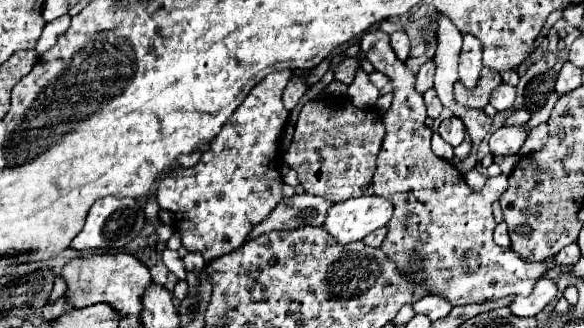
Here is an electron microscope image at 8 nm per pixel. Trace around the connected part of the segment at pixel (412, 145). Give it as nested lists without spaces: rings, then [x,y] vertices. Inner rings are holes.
[[[369,31],[363,35],[361,39],[361,53],[371,61],[371,65],[385,73],[391,81],[393,81],[393,103],[389,107],[389,111],[383,115],[383,125],[385,125],[385,137],[383,137],[383,145],[381,151],[377,155],[377,169],[373,175],[373,189],[377,197],[383,197],[387,201],[393,203],[395,211],[391,221],[387,223],[387,237],[381,245],[381,251],[391,257],[391,261],[395,263],[395,267],[409,277],[411,283],[421,285],[423,289],[427,289],[431,295],[443,297],[447,301],[451,301],[451,305],[471,305],[471,303],[483,303],[483,301],[491,301],[491,299],[501,299],[507,295],[527,295],[531,293],[535,281],[549,273],[549,269],[543,269],[543,263],[527,263],[523,261],[517,253],[513,253],[511,249],[499,247],[493,241],[493,229],[495,229],[495,219],[491,213],[491,203],[497,201],[501,197],[501,193],[507,189],[507,177],[505,175],[497,175],[487,179],[485,187],[481,191],[473,191],[467,187],[463,175],[445,159],[437,157],[431,151],[431,129],[427,129],[425,119],[427,119],[427,111],[423,105],[423,97],[419,93],[415,93],[413,81],[415,75],[405,67],[403,61],[399,61],[395,57],[395,51],[389,45],[389,35],[385,31]],[[465,249],[473,249],[477,251],[477,255],[481,257],[481,267],[477,273],[463,273],[461,271],[461,253]]]

